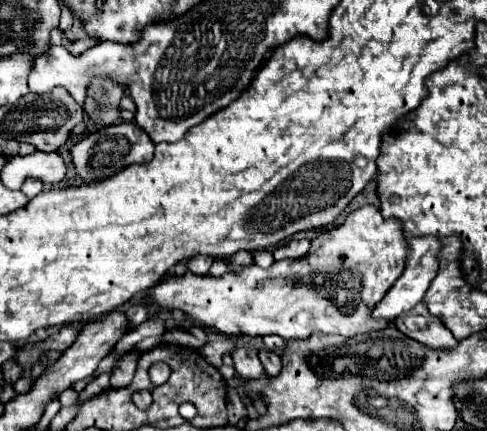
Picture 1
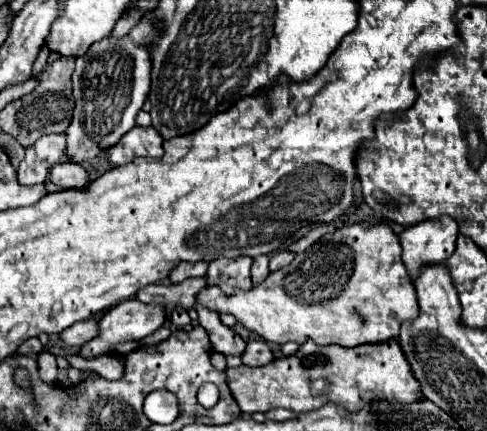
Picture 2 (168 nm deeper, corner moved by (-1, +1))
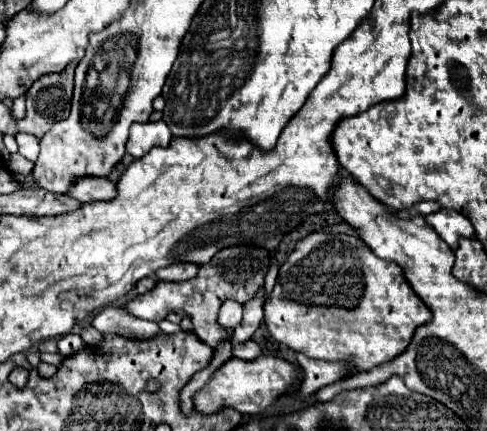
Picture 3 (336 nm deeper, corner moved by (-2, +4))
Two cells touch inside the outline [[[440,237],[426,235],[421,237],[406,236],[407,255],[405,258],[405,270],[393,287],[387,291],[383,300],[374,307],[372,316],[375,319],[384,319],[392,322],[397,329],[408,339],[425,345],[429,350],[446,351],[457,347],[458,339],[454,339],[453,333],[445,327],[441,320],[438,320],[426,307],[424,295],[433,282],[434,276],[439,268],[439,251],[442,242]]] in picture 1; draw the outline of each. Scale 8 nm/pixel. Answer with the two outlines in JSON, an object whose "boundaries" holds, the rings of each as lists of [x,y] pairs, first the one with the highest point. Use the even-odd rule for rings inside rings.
{"boundaries":[[[[426,235],[421,237],[406,236],[407,255],[405,258],[405,270],[393,287],[387,291],[383,300],[374,307],[372,316],[375,319],[384,319],[389,322],[394,321],[398,315],[405,314],[411,310],[419,301],[424,300],[424,295],[433,282],[434,276],[438,273],[439,268],[439,251],[441,251],[442,242],[440,237]]],[[[421,300],[405,314],[398,315],[393,325],[408,339],[425,345],[429,350],[446,351],[457,347],[458,339],[426,307]]]]}

